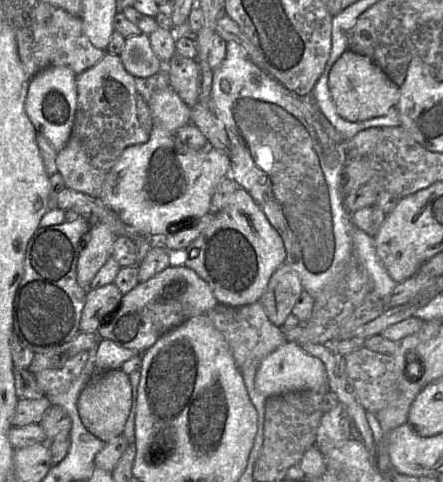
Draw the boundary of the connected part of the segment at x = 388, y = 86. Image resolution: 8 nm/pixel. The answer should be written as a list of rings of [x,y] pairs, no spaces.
[[[348,49],[330,71],[329,89],[337,113],[351,122],[368,120],[396,110],[400,98],[400,87],[377,64]]]

